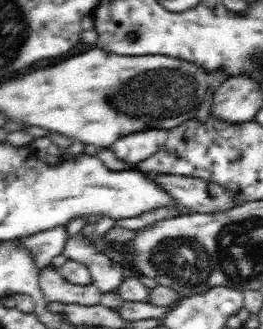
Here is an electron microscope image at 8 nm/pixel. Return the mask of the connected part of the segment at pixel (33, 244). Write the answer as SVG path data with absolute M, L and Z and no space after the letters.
M63 224L29 237L23 237L21 240L23 240L25 246L31 250L33 258L35 258L35 264L41 269L51 264L53 257L57 257L57 255L63 253L63 249L65 249L69 238L67 224Z

